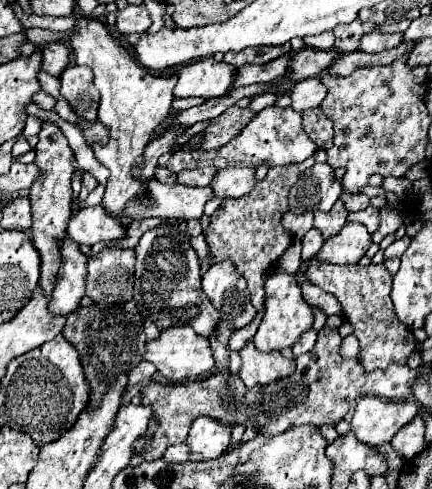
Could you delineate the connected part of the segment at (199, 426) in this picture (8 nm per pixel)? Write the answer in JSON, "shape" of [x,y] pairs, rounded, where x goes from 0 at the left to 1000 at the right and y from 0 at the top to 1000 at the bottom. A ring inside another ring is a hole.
{"shape":[[[456,853],[438,881],[433,910],[442,914],[442,943],[502,939],[535,910],[535,873],[484,853]]]}

